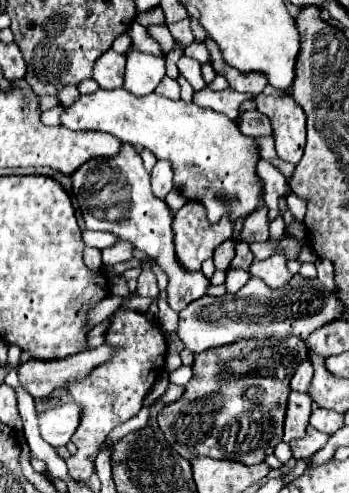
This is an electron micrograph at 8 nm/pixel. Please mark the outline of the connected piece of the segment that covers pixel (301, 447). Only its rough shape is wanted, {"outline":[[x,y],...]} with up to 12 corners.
{"outline":[[308,426],[302,440],[292,440],[292,456],[308,460],[326,444],[326,434]]}

